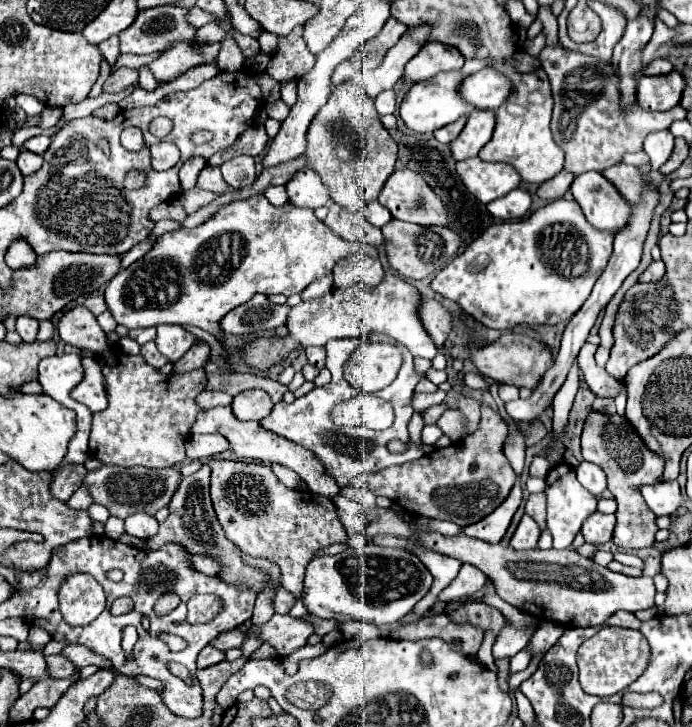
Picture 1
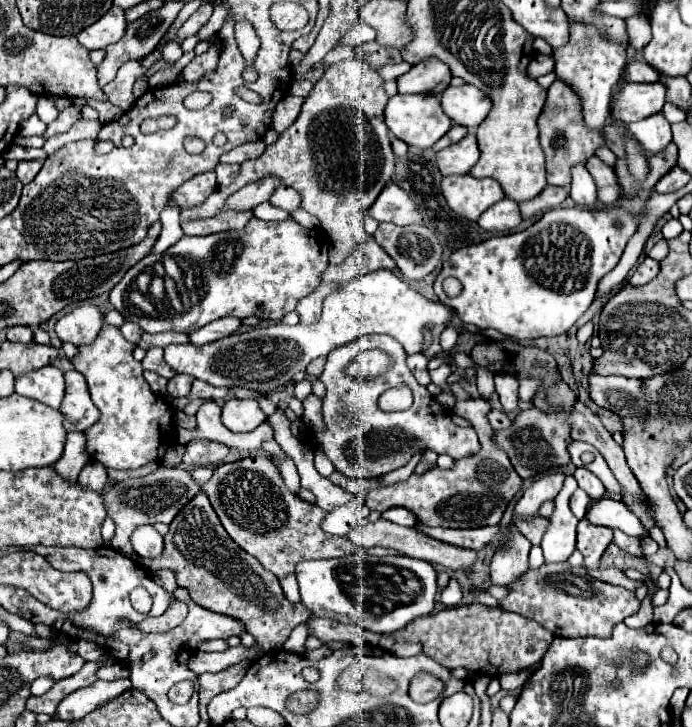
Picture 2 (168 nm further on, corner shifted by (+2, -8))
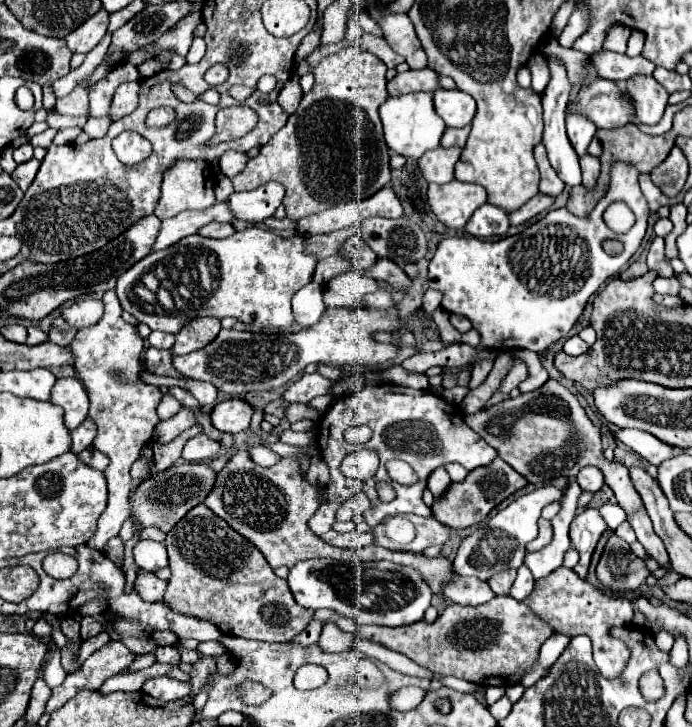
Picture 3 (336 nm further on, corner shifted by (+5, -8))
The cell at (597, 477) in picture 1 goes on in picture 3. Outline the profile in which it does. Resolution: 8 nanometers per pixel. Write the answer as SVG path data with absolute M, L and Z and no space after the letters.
M586 466L578 472L576 476L578 484L582 490L588 490L588 492L598 492L604 484L604 476L600 472L600 468L594 468L594 466Z

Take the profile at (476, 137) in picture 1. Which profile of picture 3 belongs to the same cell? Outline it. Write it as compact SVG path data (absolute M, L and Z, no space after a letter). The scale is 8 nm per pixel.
M440 146L434 152L426 152L426 156L422 156L418 160L418 166L428 182L446 184L446 182L454 180L454 166L456 166L460 154L462 154L460 146L452 146L452 148Z

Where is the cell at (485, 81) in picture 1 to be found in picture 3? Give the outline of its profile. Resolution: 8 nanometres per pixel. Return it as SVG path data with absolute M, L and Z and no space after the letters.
M444 90L434 92L434 108L438 116L452 128L464 128L472 124L476 114L476 100L462 90Z

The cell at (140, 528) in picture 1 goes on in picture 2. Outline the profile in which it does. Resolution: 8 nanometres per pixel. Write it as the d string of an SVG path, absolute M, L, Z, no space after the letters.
M153 526L137 528L131 536L131 544L141 558L159 558L163 554L163 536Z

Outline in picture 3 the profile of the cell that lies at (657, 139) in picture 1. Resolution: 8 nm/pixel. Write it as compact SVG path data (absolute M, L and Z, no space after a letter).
M634 76L626 80L626 92L634 100L636 116L642 124L654 126L660 122L668 102L668 92L652 76Z

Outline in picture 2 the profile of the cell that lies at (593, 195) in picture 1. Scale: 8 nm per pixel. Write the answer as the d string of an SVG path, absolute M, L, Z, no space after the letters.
M575 164L571 168L571 190L569 196L573 198L575 204L583 204L583 206L591 206L597 202L597 190L595 190L595 182L589 176L587 168L583 164Z

